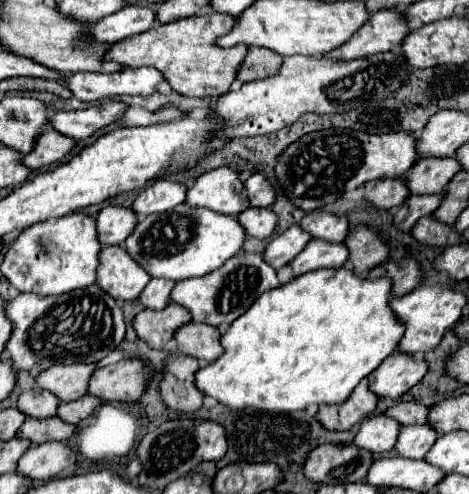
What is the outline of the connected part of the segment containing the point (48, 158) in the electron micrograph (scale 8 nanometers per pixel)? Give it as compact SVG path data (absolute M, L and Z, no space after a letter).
M46 126L40 132L40 138L36 140L36 146L32 148L32 152L22 156L22 164L30 170L40 170L44 166L54 166L54 164L62 162L64 156L70 154L72 146L74 146L72 138L66 138L60 132L56 132L54 128Z

